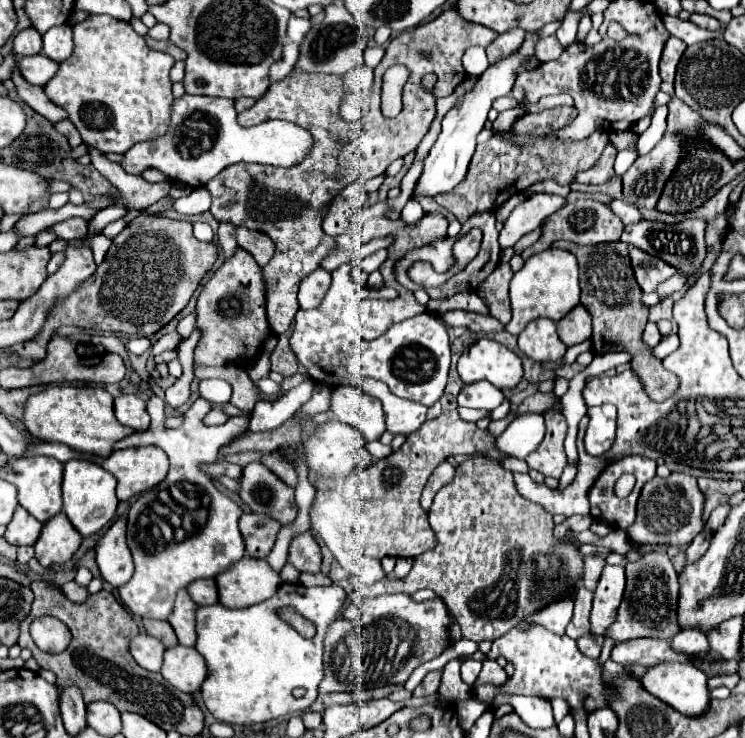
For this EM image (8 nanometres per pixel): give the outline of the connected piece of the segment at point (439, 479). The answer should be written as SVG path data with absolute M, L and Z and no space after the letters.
M444 460L440 466L436 466L436 470L432 472L432 478L428 478L426 488L424 488L424 492L422 492L422 508L424 508L424 510L430 510L430 504L432 504L434 496L436 496L436 492L438 492L444 484L448 484L448 482L452 480L452 476L454 476L454 466L452 466L450 462Z

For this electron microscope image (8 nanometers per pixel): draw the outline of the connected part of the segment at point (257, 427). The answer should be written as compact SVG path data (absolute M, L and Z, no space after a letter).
M306 380L272 404L270 402L258 402L248 426L240 434L236 434L234 438L244 436L246 432L266 432L266 430L274 430L274 428L282 426L286 420L290 420L296 414L296 410L304 402L310 400L314 388L316 388L316 384L312 380Z

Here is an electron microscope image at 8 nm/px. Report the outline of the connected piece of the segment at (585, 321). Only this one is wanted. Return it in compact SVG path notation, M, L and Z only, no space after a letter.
M578 304L558 322L558 336L566 346L580 344L592 336L592 320L582 304Z

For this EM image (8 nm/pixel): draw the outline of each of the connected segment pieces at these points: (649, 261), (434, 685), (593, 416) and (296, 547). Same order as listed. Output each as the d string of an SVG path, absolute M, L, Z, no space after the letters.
M628 246L628 252L630 252L630 262L634 268L636 282L642 288L642 292L654 292L660 282L678 274L676 268L668 266L664 260L660 260L656 256L644 254L636 246Z
M442 670L428 672L428 674L424 676L424 680L418 684L418 688L414 690L414 696L428 696L428 694L438 692L440 682L442 682Z
M608 406L588 408L588 418L590 424L584 438L586 452L592 456L608 452L616 434L616 408Z
M302 532L292 538L288 550L288 562L292 562L292 566L300 572L312 572L312 574L320 572L322 554L310 532Z

